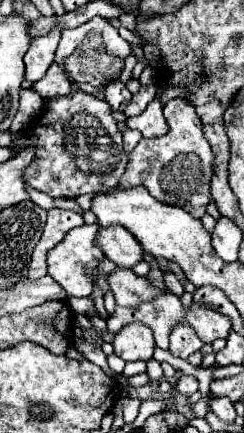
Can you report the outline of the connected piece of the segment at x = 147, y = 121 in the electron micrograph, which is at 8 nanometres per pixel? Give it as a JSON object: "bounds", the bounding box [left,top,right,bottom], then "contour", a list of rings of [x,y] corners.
{"bounds":[127,86,172,138],"contour":[[[159,86],[158,94],[155,96],[155,100],[145,108],[143,114],[135,116],[135,118],[129,118],[127,120],[127,126],[129,128],[137,128],[145,138],[155,138],[155,136],[163,136],[167,132],[167,122],[163,118],[163,106],[161,106],[159,93],[161,89],[172,86]]]}

